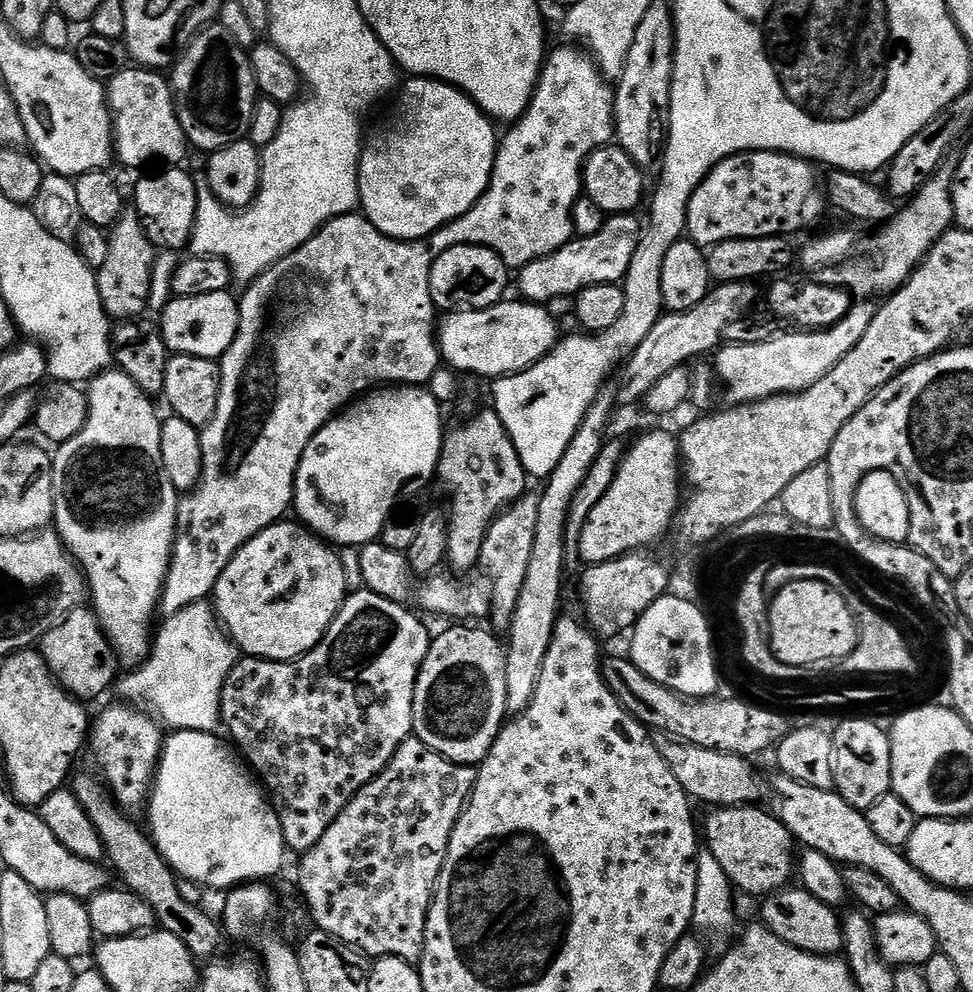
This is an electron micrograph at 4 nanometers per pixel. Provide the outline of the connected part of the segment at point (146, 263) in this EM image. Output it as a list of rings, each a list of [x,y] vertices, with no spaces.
[[[124,210],[117,215],[116,223],[108,232],[109,252],[106,262],[95,269],[98,290],[104,313],[116,322],[132,322],[149,311],[148,298],[152,289],[152,268],[156,264],[158,249],[146,238],[135,211]]]

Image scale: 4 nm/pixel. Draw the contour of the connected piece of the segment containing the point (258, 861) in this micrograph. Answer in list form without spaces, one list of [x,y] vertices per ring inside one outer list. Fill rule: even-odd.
[[[179,730],[171,735],[165,739],[164,747],[160,750],[160,762],[156,765],[146,805],[146,828],[152,843],[177,877],[184,879],[185,876],[204,888],[231,890],[242,884],[267,881],[267,876],[274,875],[283,866],[286,849],[280,819],[272,809],[271,799],[265,789],[245,767],[241,757],[227,743],[224,745],[219,740],[219,735]]]

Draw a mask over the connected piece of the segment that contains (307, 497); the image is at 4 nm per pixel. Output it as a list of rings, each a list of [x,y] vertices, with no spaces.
[[[384,386],[361,395],[322,425],[306,446],[296,471],[294,512],[301,516],[297,517],[317,536],[336,546],[363,546],[379,541],[380,532],[395,513],[392,511],[396,503],[403,496],[422,491],[434,480],[446,431],[440,412],[441,404],[424,386]]]

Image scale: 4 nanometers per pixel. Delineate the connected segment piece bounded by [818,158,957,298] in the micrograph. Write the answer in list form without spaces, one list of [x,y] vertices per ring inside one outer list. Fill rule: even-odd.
[[[949,158],[897,211],[896,215],[879,229],[876,236],[876,248],[880,256],[872,260],[872,268],[868,264],[854,264],[847,262],[839,267],[823,268],[818,272],[821,284],[837,285],[847,289],[856,298],[876,298],[891,294],[901,288],[910,277],[912,271],[923,261],[924,255],[936,245],[938,238],[942,238],[953,227],[954,206],[952,205],[952,179],[956,176],[957,161]]]

